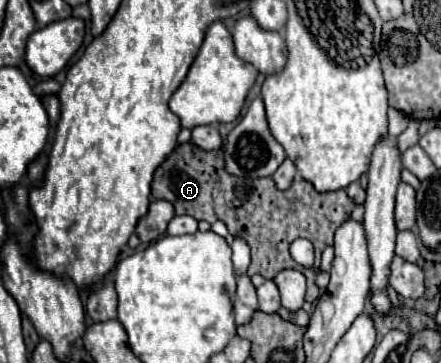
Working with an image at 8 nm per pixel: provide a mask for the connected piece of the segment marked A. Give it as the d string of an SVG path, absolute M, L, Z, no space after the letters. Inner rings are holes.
M193 142L179 144L155 170L151 182L151 196L173 204L175 214L189 214L195 220L215 220L225 222L233 236L245 238L251 246L251 264L247 274L261 274L265 278L275 278L285 268L295 268L307 278L307 302L319 298L319 288L315 284L315 272L293 262L289 254L289 244L295 238L307 238L315 246L315 268L319 268L321 252L333 244L333 232L345 218L351 216L355 202L345 190L317 192L311 182L297 178L289 190L275 188L271 178L241 178L225 170L223 150L203 150Z

